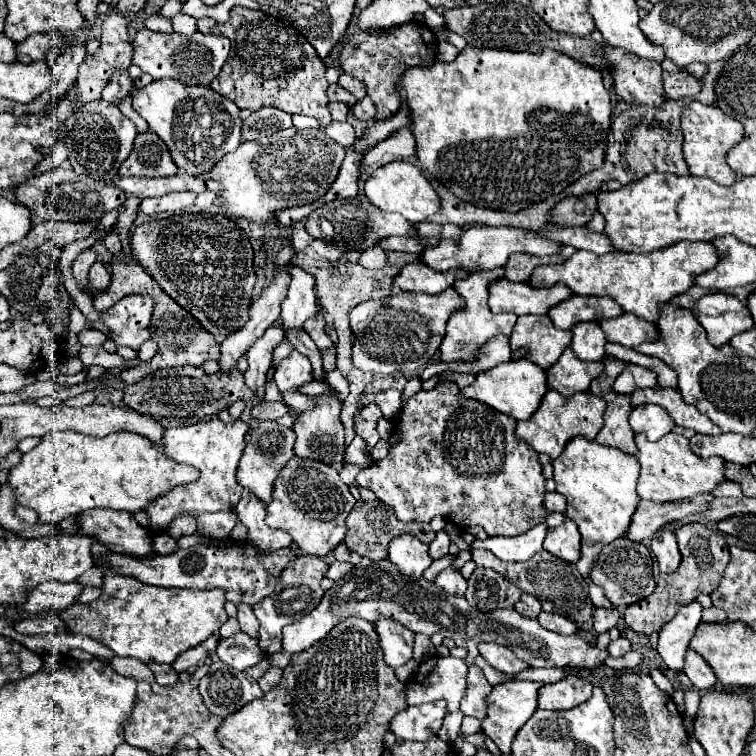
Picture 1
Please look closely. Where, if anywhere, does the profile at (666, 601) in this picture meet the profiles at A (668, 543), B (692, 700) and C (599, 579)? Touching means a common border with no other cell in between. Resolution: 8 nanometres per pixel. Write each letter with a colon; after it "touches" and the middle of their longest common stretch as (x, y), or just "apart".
A: touches (680, 556)
B: apart
C: touches (643, 598)

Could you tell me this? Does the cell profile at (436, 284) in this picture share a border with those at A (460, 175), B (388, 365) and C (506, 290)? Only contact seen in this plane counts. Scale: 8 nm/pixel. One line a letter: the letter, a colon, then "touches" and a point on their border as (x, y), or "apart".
A: apart
B: touches (423, 292)
C: apart

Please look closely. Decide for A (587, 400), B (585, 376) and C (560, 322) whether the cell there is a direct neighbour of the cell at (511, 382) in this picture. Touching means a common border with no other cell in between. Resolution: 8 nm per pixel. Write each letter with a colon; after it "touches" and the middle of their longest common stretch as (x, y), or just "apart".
A: touches (536, 409)
B: touches (546, 380)
C: apart

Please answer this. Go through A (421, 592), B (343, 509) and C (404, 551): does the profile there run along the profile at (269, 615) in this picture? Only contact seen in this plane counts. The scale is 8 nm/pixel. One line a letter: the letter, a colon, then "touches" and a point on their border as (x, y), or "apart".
A: touches (299, 620)
B: touches (313, 555)
C: apart

